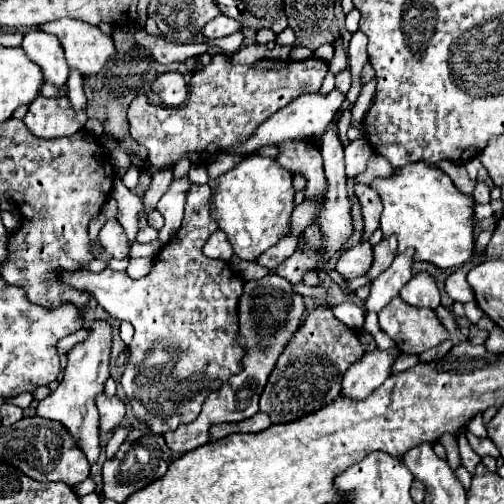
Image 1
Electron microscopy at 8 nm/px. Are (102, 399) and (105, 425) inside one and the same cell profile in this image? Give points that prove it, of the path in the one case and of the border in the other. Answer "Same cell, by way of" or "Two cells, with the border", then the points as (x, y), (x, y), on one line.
Same cell, by way of (110, 420)

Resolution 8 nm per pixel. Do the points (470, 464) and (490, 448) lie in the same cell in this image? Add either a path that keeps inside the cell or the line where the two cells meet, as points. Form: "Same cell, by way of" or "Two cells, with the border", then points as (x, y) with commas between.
Two cells, with the border (465, 432), (466, 439), (468, 440), (470, 447), (472, 447), (474, 453), (477, 453), (481, 458)

